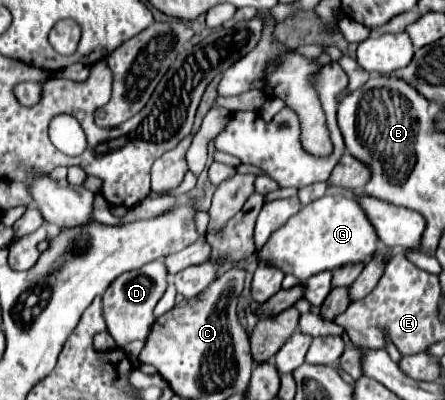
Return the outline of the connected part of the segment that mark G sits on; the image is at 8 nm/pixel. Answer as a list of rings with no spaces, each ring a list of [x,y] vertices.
[[[326,194],[320,200],[304,206],[292,216],[266,246],[258,252],[260,262],[274,264],[284,274],[294,274],[298,280],[310,278],[324,270],[334,270],[346,264],[364,264],[378,252],[378,236],[362,206],[344,194]]]

